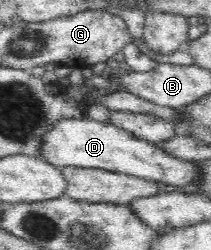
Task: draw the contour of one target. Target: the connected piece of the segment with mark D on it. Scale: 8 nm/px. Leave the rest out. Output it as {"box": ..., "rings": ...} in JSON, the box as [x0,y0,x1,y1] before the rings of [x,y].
{"box":[39,116,193,187],"rings":[[[87,116],[56,121],[39,140],[39,158],[62,169],[65,167],[91,168],[138,176],[165,185],[183,187],[191,181],[193,163],[165,155],[154,143],[136,139],[133,135],[115,128],[107,121],[97,122]]]}

